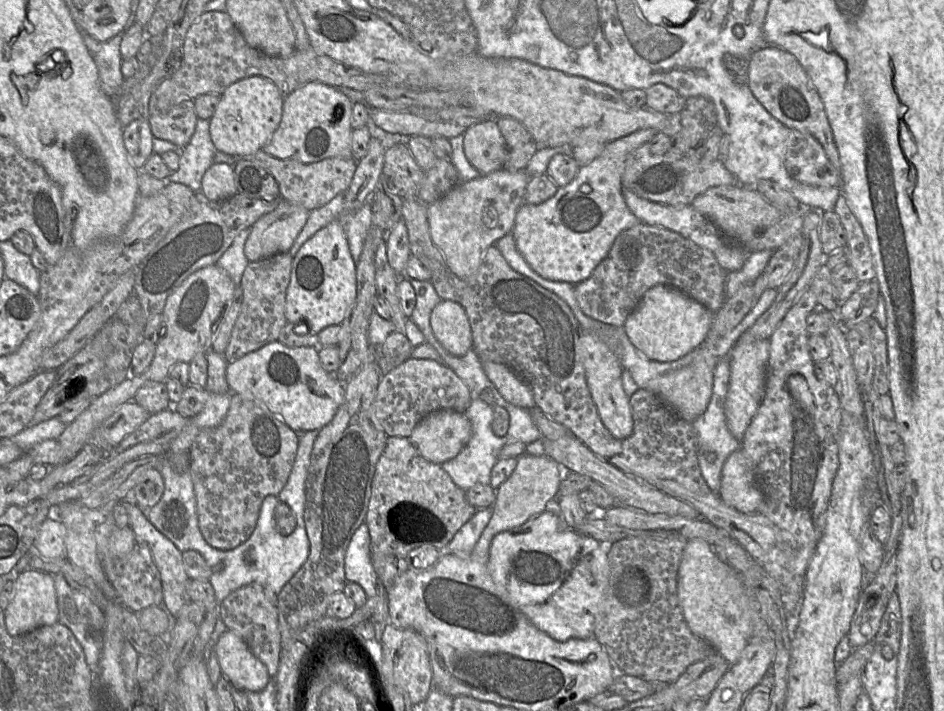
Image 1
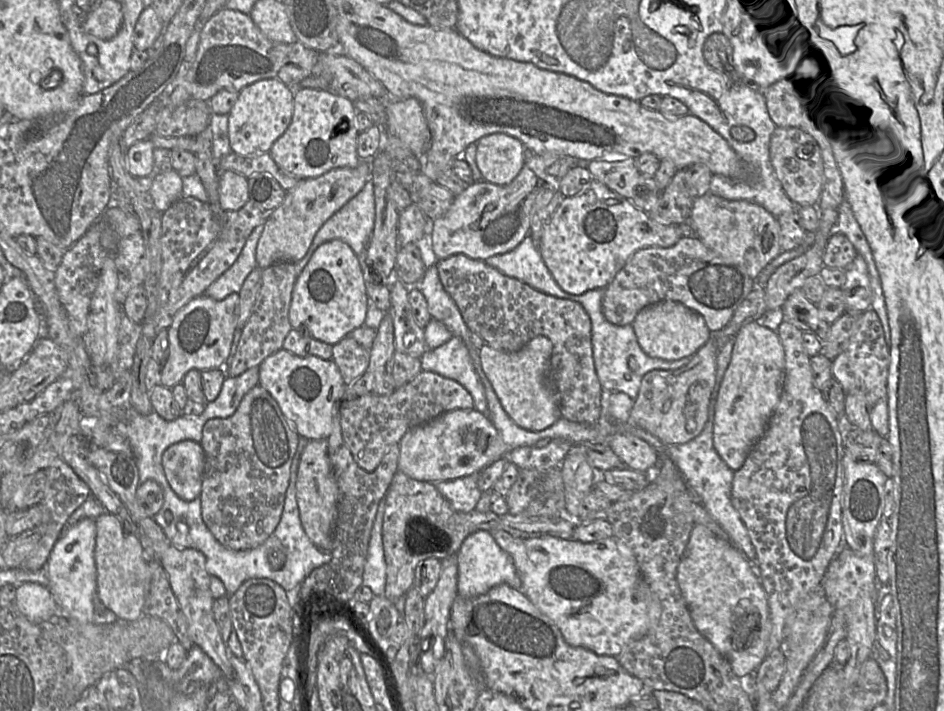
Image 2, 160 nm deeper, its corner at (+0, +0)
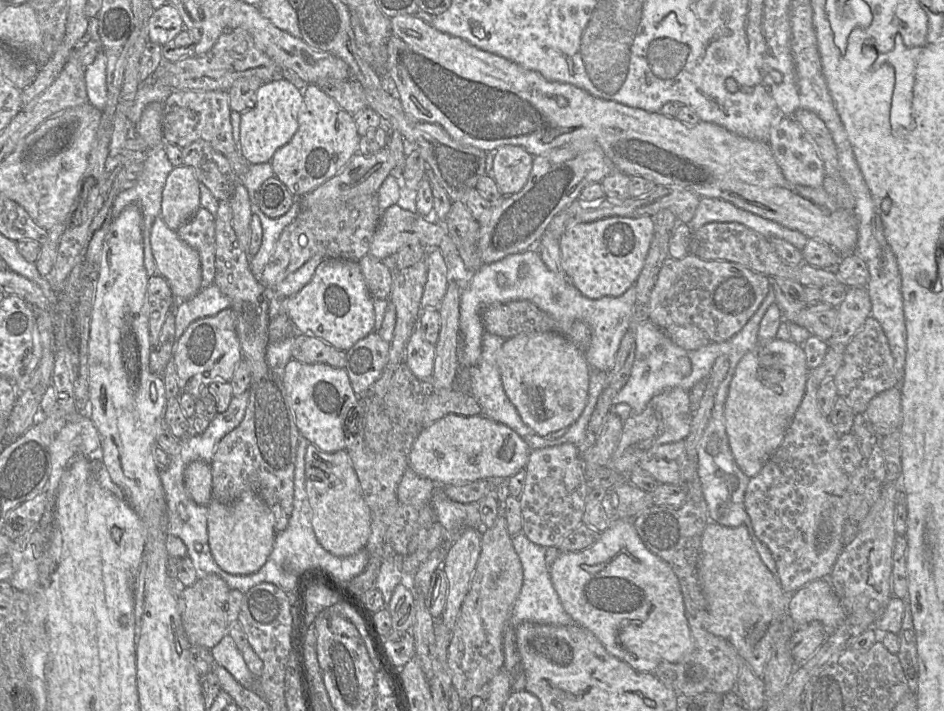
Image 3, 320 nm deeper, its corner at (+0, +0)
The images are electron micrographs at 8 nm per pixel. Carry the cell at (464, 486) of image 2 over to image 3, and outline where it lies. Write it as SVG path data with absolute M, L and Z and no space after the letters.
M436 486L431 499L438 521L449 533L458 533L466 528L484 529L479 503L459 503L449 499L443 491L443 486Z

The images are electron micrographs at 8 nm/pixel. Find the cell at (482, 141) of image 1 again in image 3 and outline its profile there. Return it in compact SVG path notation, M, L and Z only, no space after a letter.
M505 145L493 153L490 176L504 196L519 192L532 170L533 156L522 147Z

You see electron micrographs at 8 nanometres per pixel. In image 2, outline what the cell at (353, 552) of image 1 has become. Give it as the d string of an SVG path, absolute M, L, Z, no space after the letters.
M385 500L378 507L372 527L369 549L363 572L363 584L370 587L375 596L384 595L386 584L386 561L384 556L382 526Z

